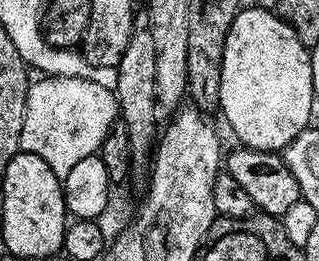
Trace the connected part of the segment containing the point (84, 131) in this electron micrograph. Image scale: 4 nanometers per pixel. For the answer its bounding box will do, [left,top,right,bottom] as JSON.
[21,75,118,181]

